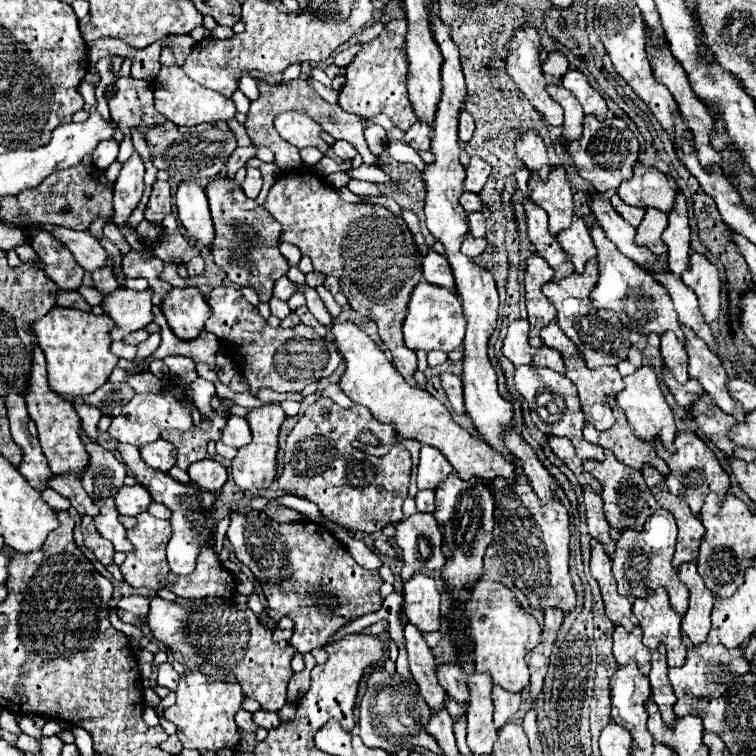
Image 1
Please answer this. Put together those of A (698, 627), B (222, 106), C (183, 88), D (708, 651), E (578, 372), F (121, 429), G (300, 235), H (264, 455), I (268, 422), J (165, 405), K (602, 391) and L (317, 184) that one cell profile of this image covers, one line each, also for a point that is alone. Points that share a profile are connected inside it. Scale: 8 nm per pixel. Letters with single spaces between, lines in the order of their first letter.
A
B C
D
E K
F J
G L
H I

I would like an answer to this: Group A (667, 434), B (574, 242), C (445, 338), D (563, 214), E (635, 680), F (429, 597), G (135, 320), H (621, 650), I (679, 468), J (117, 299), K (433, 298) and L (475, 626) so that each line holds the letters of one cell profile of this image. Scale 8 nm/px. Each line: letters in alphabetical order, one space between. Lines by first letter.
A
B
C K
D
E
F
G J
H
I
L

